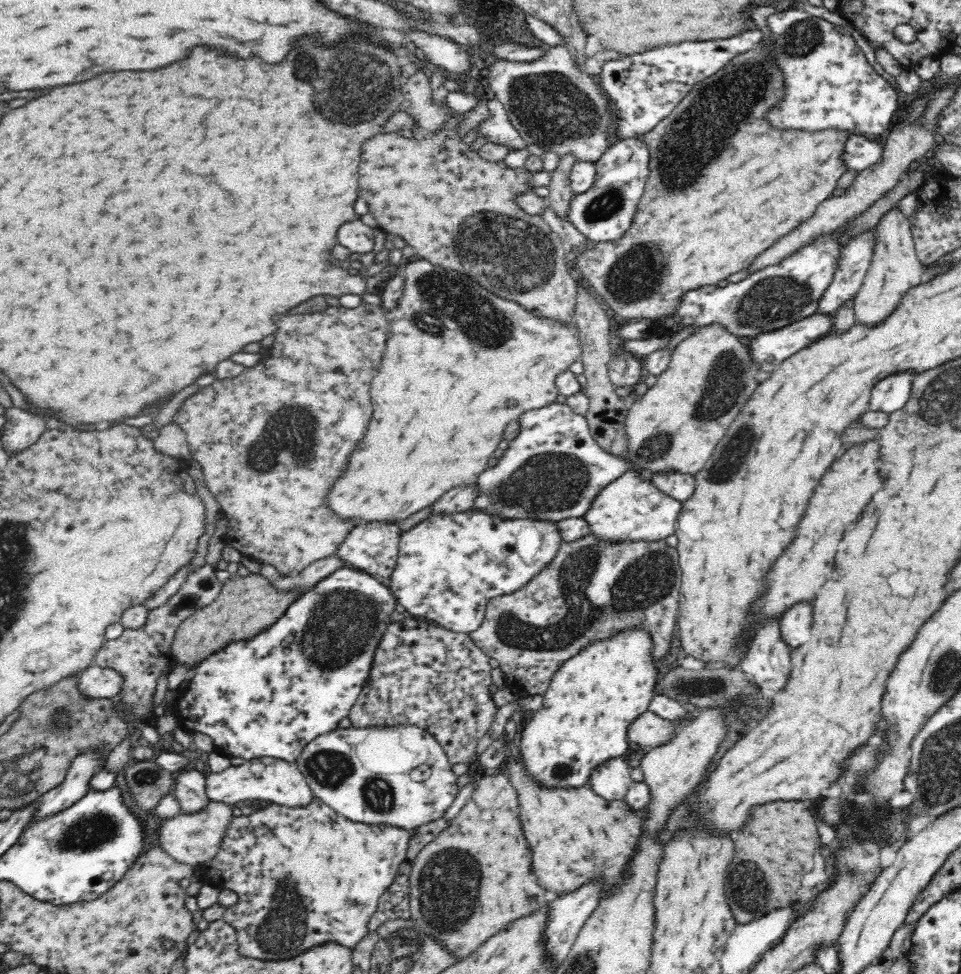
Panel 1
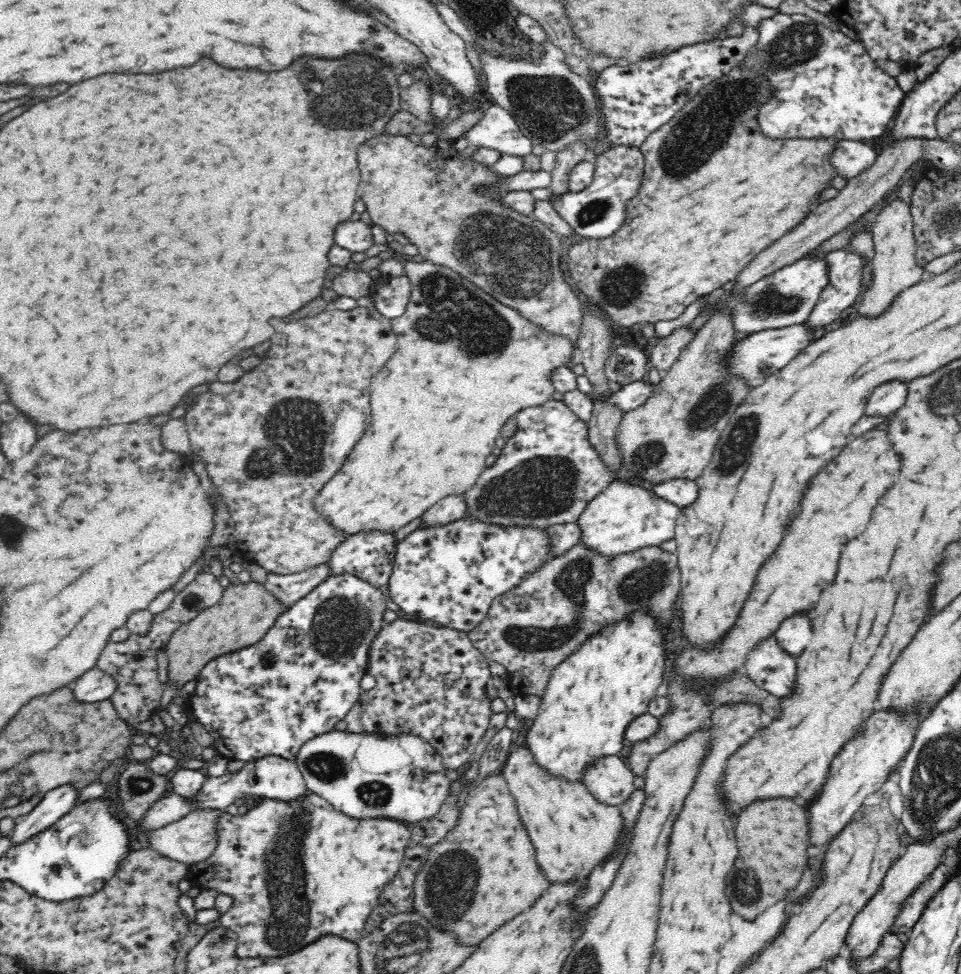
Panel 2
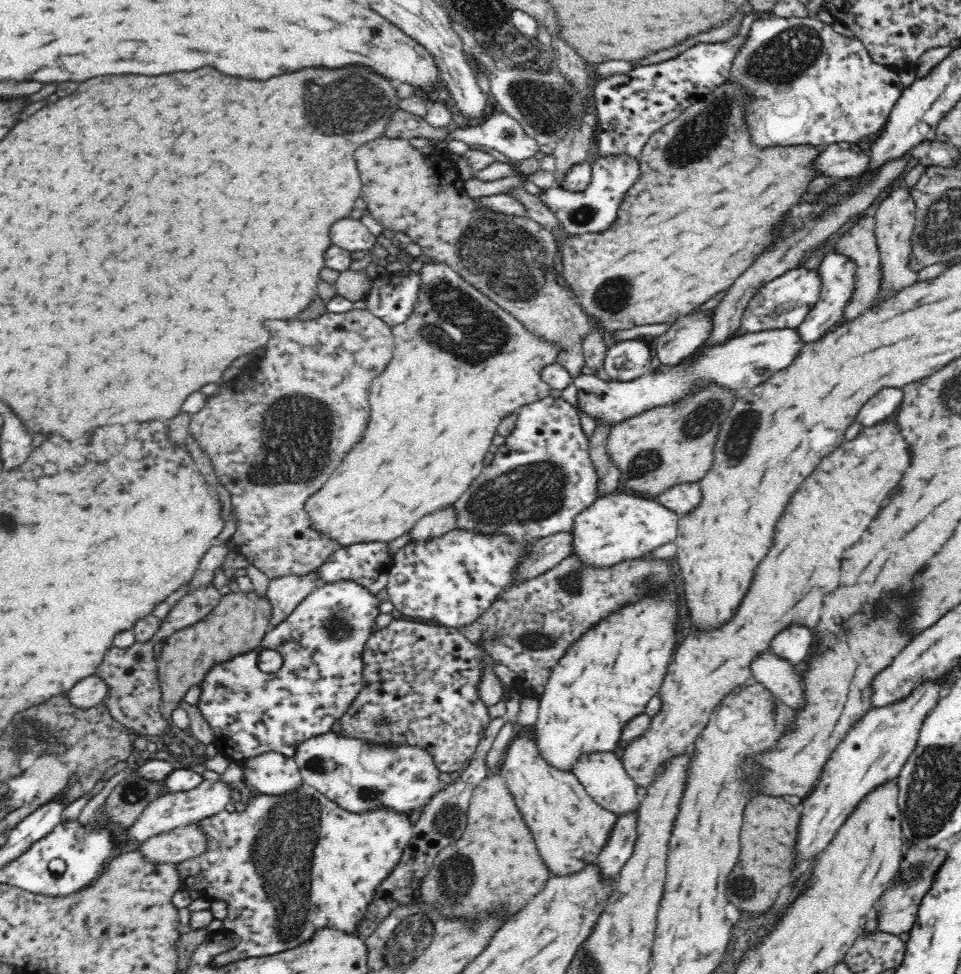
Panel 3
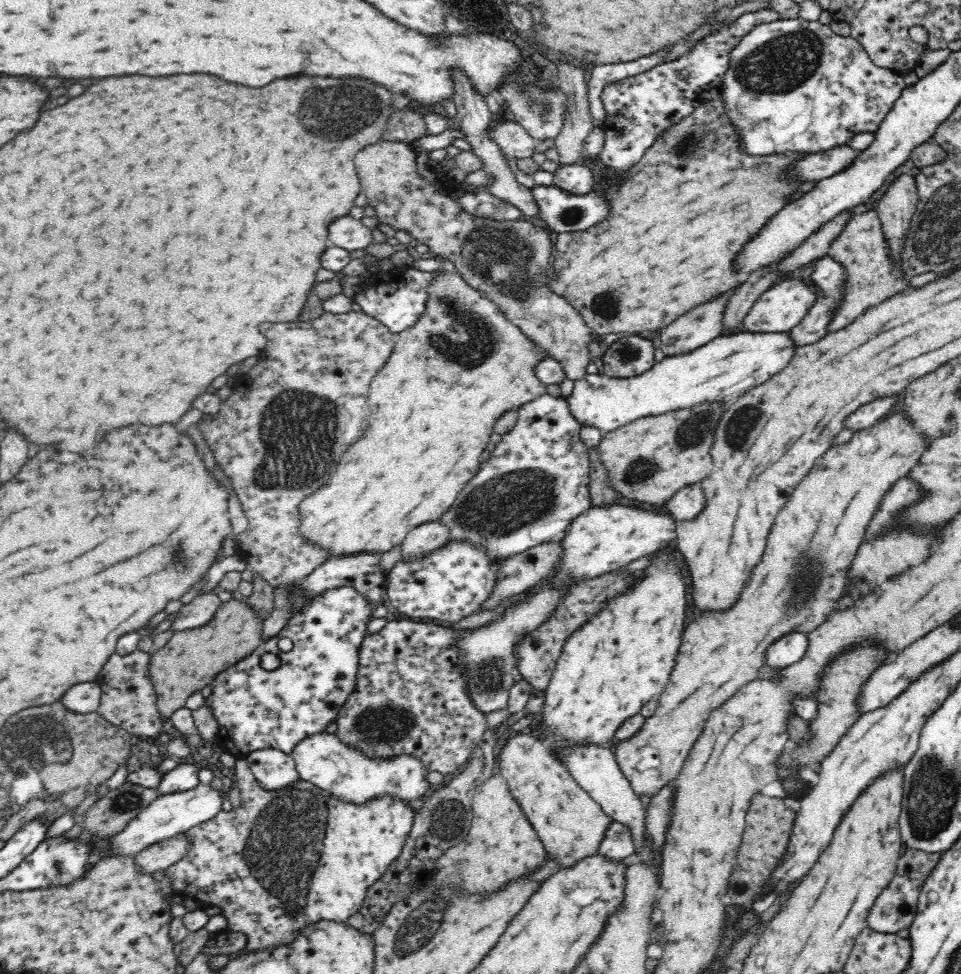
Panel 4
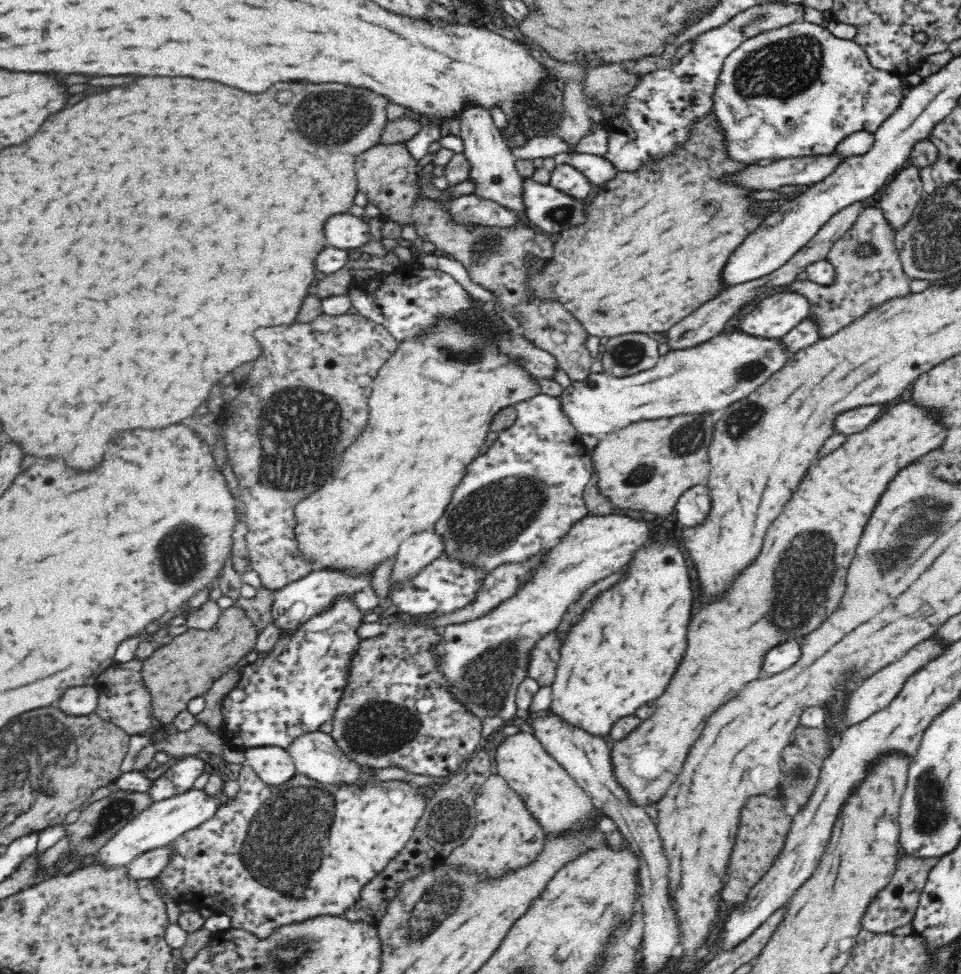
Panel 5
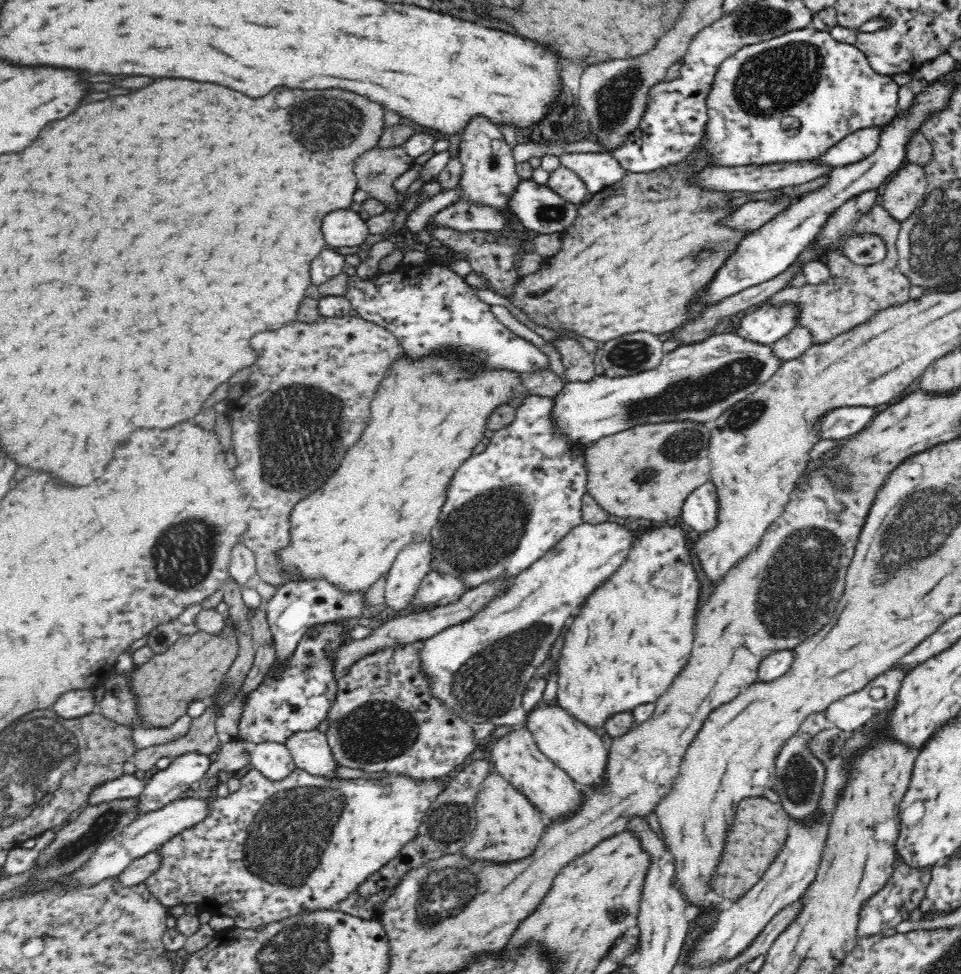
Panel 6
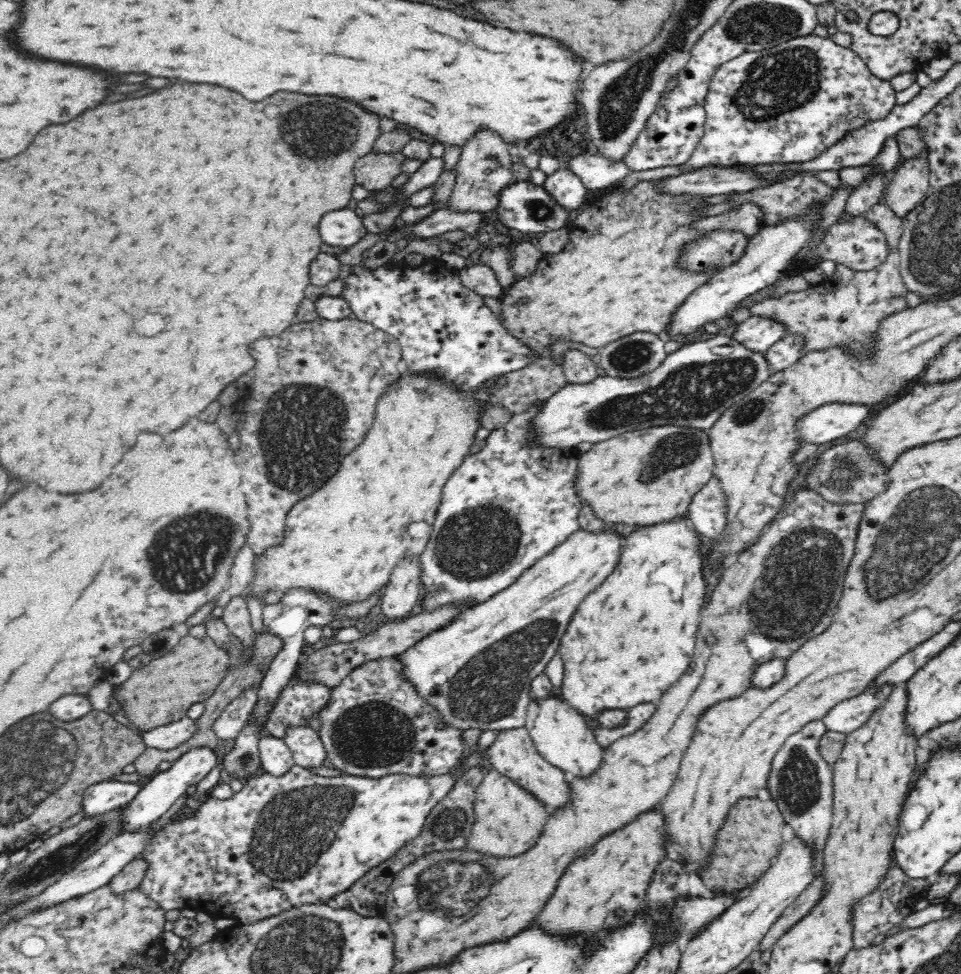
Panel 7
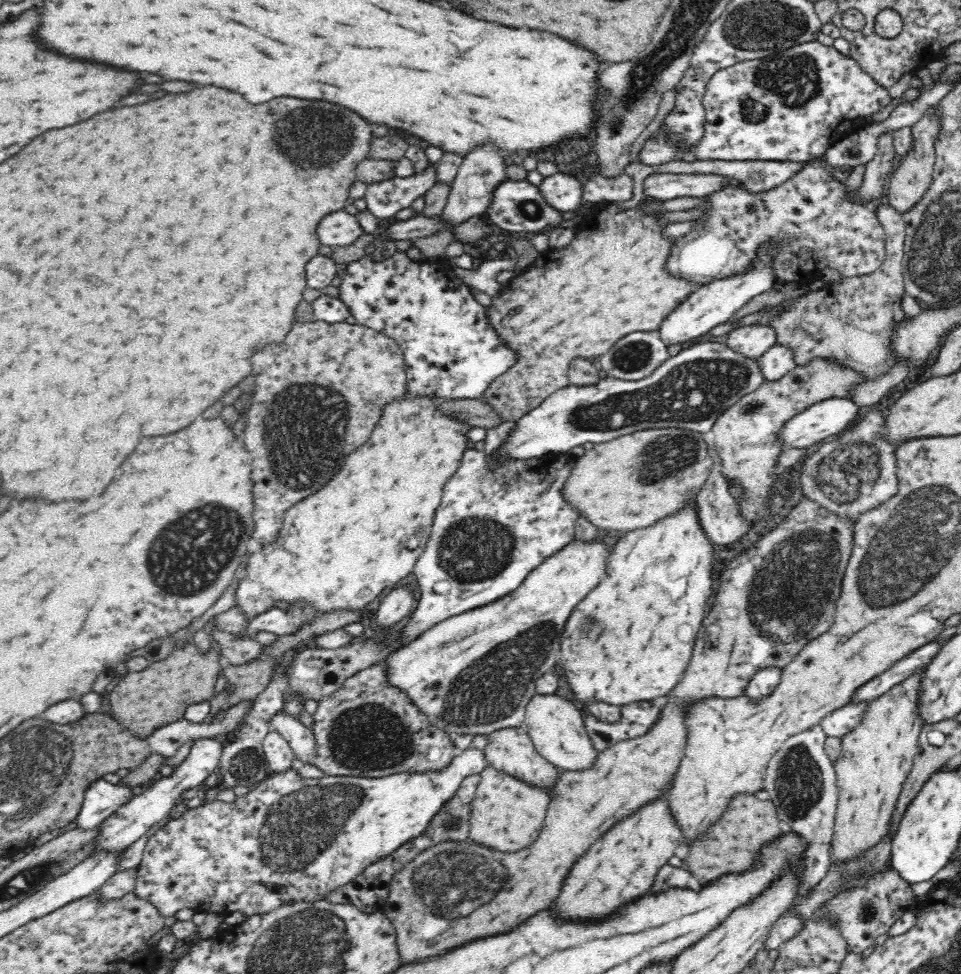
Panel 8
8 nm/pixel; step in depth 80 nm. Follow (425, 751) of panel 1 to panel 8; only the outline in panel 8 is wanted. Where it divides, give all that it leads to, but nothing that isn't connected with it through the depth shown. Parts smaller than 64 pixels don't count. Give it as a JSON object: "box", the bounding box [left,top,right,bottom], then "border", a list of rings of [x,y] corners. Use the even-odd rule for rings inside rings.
{"box":[268,710,316,763],"border":[[[278,710],[268,718],[268,725],[270,730],[279,732],[289,742],[298,760],[308,763],[308,760],[316,756],[314,735],[310,728],[298,721],[297,717]]]}

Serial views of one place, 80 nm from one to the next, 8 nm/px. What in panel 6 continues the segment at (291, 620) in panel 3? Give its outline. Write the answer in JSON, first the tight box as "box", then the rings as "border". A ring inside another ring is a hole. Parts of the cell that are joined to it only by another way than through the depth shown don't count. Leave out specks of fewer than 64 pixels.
{"box":[238,624,350,744],"border":[[[324,624],[316,626],[316,629],[320,632],[318,638],[312,640],[304,635],[282,674],[273,674],[272,666],[264,684],[249,694],[240,717],[238,740],[246,740],[248,744],[261,744],[268,740],[285,744],[288,736],[292,736],[294,732],[314,730],[322,720],[326,720],[338,692],[337,678],[333,674],[332,663],[326,656],[329,651],[350,641],[349,632],[338,624]]]}

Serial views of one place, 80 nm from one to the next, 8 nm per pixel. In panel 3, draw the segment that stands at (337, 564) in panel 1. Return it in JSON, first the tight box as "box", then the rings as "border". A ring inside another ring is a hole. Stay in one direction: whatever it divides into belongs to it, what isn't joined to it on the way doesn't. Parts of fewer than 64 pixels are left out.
{"box":[267,572,322,631],"border":[[[316,572],[304,576],[288,575],[269,580],[267,599],[271,604],[270,631],[278,628],[294,609],[322,583],[316,581]]]}

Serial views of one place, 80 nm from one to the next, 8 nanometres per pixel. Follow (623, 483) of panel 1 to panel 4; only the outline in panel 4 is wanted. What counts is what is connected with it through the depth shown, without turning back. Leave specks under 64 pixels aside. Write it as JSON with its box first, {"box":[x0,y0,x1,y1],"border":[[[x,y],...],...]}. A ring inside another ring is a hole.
{"box":[453,503,676,714],"border":[[[621,503],[609,507],[591,507],[574,519],[568,534],[560,542],[562,554],[560,562],[548,576],[538,584],[528,588],[524,598],[508,606],[500,618],[492,623],[470,631],[453,630],[457,634],[458,664],[456,671],[463,674],[467,686],[466,695],[476,705],[478,711],[488,714],[497,710],[508,711],[510,689],[515,686],[517,674],[516,648],[520,642],[544,626],[563,602],[574,585],[586,579],[618,571],[643,556],[664,548],[670,540],[676,538],[676,520],[672,515],[660,509],[640,510],[638,505]]]}

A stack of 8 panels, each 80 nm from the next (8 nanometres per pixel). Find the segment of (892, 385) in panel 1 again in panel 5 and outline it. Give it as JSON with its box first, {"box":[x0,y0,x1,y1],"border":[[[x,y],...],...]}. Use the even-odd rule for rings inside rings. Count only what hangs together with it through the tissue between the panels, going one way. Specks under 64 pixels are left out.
{"box":[832,406,882,436],"border":[[[862,406],[846,412],[840,412],[832,420],[832,434],[850,436],[862,432],[881,415],[882,406]]]}

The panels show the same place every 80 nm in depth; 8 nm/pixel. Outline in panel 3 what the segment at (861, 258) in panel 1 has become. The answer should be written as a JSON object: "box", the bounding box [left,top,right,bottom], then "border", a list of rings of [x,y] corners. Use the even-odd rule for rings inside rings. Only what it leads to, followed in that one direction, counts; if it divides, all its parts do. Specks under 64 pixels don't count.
{"box":[797,253,855,343],"border":[[[836,253],[824,254],[817,270],[818,279],[820,279],[820,298],[818,302],[808,312],[806,318],[800,326],[797,326],[798,336],[803,343],[816,342],[821,336],[830,332],[830,328],[840,320],[844,306],[848,304],[850,296],[852,296],[852,288],[854,288],[855,265],[852,259],[844,255]]]}

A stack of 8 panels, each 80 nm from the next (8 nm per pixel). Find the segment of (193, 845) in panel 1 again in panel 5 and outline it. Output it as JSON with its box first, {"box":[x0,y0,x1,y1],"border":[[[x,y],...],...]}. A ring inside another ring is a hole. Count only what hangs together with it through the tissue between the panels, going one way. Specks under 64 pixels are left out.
{"box":[127,846,172,880],"border":[[[170,846],[158,847],[140,854],[127,866],[132,880],[154,879],[172,858]]]}

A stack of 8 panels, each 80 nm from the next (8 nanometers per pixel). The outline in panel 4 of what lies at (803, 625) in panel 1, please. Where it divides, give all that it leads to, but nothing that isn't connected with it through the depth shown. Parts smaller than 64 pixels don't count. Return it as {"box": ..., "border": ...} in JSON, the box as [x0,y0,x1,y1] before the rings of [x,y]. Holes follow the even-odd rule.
{"box":[764,632,808,670],"border":[[[794,632],[794,634],[782,636],[780,640],[776,640],[768,648],[764,663],[772,670],[789,667],[791,664],[802,660],[808,649],[808,644],[807,634]]]}

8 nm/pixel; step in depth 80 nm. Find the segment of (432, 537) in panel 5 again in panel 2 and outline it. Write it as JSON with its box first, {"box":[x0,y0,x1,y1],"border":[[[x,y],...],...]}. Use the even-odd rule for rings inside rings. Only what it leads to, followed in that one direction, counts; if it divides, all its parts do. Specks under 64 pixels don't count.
{"box":[420,495,466,529],"border":[[[462,495],[447,496],[439,500],[434,506],[431,506],[420,520],[420,529],[429,529],[432,527],[441,527],[453,523],[454,521],[464,519],[466,512],[466,503]]]}

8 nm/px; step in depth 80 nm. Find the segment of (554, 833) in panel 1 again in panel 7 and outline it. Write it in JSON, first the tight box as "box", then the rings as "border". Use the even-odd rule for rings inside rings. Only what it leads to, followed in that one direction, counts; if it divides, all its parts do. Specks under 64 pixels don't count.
{"box":[486,727,570,810],"border":[[[525,727],[499,731],[493,742],[486,752],[492,768],[508,776],[522,788],[526,788],[528,792],[532,792],[550,810],[552,808],[556,810],[556,808],[568,804],[570,787],[566,783],[567,773],[556,765],[550,764],[537,752],[534,741]]]}

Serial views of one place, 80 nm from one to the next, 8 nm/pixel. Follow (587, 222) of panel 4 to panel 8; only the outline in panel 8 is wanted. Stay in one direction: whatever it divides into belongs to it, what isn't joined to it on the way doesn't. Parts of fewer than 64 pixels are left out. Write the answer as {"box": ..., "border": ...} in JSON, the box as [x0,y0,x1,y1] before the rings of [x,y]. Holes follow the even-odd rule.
{"box":[484,179,564,233],"border":[[[526,179],[500,182],[496,186],[491,206],[484,213],[494,225],[508,232],[536,232],[542,233],[554,227],[560,227],[564,214],[551,208],[542,197],[536,185],[530,184]]]}

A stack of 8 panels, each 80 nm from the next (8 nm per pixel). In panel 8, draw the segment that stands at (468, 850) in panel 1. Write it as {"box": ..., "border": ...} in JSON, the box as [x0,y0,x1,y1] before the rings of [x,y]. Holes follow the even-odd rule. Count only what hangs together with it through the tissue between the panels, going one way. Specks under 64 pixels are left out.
{"box":[470,766,550,852],"border":[[[490,766],[480,774],[480,782],[472,800],[470,814],[470,838],[502,852],[516,852],[532,844],[544,824],[546,808],[550,804],[550,794],[546,788],[536,788]]]}

